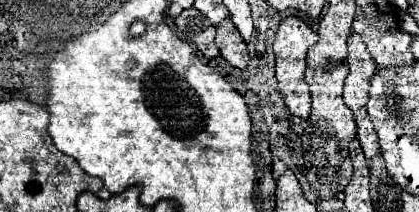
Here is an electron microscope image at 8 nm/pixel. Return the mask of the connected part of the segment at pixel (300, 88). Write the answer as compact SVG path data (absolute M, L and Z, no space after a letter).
M289 16L281 22L279 30L277 30L277 36L275 36L275 42L273 42L273 52L275 52L275 76L277 76L277 82L279 82L279 90L281 94L285 96L285 102L289 104L289 110L291 114L299 116L299 118L307 118L303 108L311 108L311 96L309 96L309 86L305 82L305 54L307 54L307 48L311 48L313 44L317 42L317 34L311 30L311 26L307 26L301 18L297 16Z

